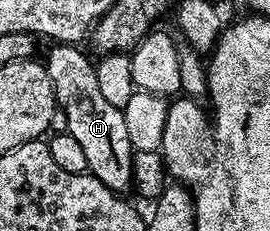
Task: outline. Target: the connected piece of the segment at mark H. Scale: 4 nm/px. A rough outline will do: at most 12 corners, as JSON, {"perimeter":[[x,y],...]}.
{"perimeter":[[77,44],[43,58],[64,129],[88,173],[133,185],[125,111],[103,97]]}

